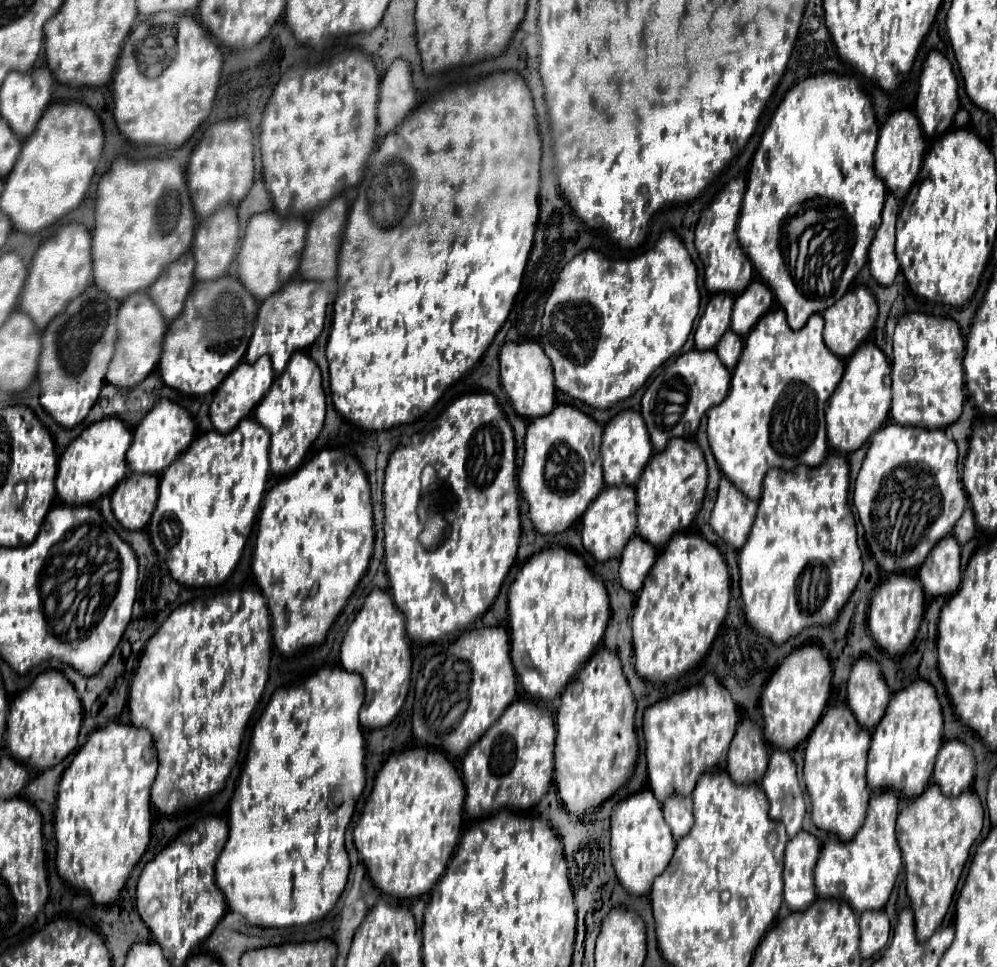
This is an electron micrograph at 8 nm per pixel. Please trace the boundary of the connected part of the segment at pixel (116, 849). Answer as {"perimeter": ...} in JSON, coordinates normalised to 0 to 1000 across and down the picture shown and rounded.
{"perimeter":[[[111,746],[105,754],[89,760],[87,768],[77,777],[73,789],[61,804],[55,837],[55,870],[57,901],[77,919],[87,919],[97,936],[117,932],[133,897],[143,886],[151,868],[151,830],[149,818],[157,801],[157,777],[151,760],[141,754]]]}

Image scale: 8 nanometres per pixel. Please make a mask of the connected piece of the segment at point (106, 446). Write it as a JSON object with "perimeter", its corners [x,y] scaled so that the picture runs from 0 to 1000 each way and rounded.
{"perimeter":[[[107,431],[101,433],[93,440],[89,440],[61,471],[59,475],[59,487],[57,487],[57,512],[65,522],[95,522],[103,512],[111,510],[127,489],[127,477],[125,468],[131,460],[131,446],[117,433],[117,431]]]}

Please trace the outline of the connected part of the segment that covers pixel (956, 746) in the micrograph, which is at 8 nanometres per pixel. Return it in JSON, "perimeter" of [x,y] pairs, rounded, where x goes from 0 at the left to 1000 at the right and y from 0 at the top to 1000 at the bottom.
{"perimeter":[[[948,766],[938,789],[936,808],[944,814],[946,822],[960,824],[970,818],[978,804],[978,787],[974,772],[964,766]]]}

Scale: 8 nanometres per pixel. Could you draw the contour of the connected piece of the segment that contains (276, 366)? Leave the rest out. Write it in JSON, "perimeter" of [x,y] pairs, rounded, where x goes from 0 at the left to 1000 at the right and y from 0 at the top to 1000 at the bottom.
{"perimeter":[[[304,289],[290,291],[290,295],[282,299],[282,303],[276,303],[274,307],[270,307],[270,311],[262,313],[256,344],[250,355],[246,373],[254,377],[262,367],[270,367],[274,384],[282,388],[294,365],[306,363],[318,353],[318,349],[326,338],[326,328],[328,328],[328,303],[324,295],[318,291]]]}

